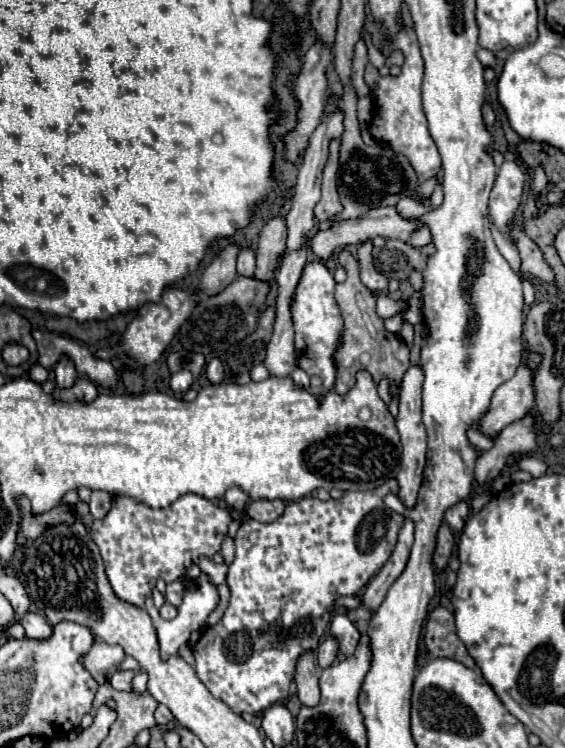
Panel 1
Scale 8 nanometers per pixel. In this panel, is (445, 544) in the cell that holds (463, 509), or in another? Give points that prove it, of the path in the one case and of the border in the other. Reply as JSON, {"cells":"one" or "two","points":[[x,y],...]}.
{"cells":"two","points":[[444,521],[446,521],[446,524],[448,524],[450,530],[452,530],[452,532],[457,535]]}

